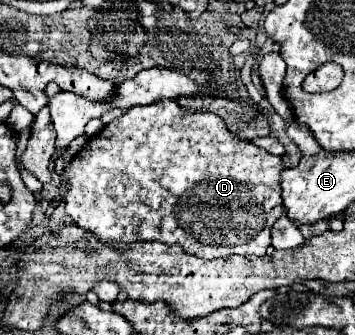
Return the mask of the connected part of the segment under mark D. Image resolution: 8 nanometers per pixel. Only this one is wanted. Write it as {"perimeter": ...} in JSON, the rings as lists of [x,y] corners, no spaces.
{"perimeter":[[[165,100],[165,102],[153,102],[149,106],[133,106],[131,110],[127,110],[121,118],[113,120],[111,124],[103,126],[103,130],[93,136],[75,156],[73,160],[65,166],[63,174],[69,176],[69,180],[61,184],[59,196],[65,202],[65,212],[73,218],[73,222],[77,226],[81,226],[83,230],[91,232],[97,236],[97,240],[101,242],[113,242],[113,246],[119,244],[133,244],[133,242],[163,242],[163,244],[179,244],[187,254],[197,254],[199,258],[225,258],[229,254],[241,254],[241,256],[263,256],[267,246],[271,244],[271,226],[275,224],[275,220],[281,216],[283,206],[281,206],[281,170],[283,170],[283,162],[279,156],[247,142],[247,140],[239,140],[237,136],[233,136],[229,132],[229,128],[225,126],[225,122],[211,112],[189,112],[183,110],[177,102],[173,100]]]}

